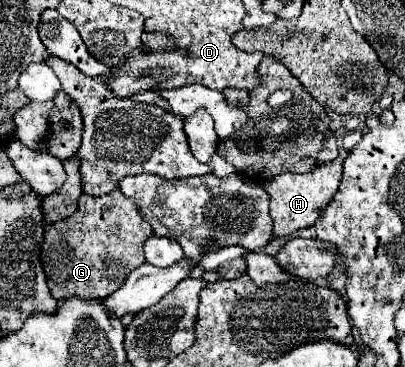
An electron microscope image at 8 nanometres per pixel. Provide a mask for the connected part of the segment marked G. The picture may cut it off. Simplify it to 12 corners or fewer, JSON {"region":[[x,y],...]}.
{"region":[[119,189],[46,225],[52,295],[106,299],[150,223]]}

